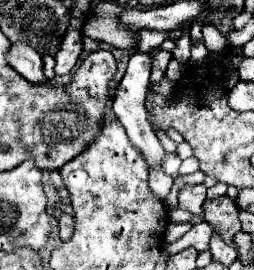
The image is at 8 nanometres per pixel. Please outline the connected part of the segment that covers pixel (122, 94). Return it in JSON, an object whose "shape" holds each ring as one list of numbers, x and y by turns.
{"shape":[[135,52,133,58,129,60,127,72,119,84,119,88,115,90,115,100,113,100,113,112,117,114,117,120,123,124,123,128,127,130,127,136,131,140,131,144,135,148,139,148,139,152,143,154,145,162,149,168,161,168,163,166,163,156,165,156,165,148,161,144,161,140,157,138,153,126,147,120,147,110,145,110,145,94,149,90,149,76,151,76,151,54,145,52]]}

